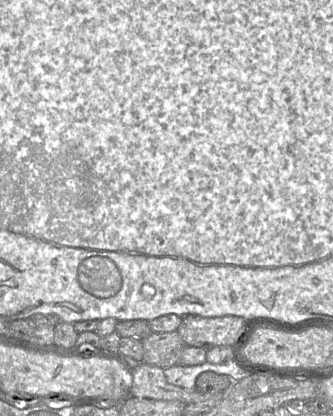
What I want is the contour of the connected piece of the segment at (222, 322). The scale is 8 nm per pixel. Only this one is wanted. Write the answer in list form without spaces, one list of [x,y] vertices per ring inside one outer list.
[[[187,315],[182,317],[176,331],[187,346],[208,349],[231,346],[249,323],[250,321],[234,315],[218,317]]]

